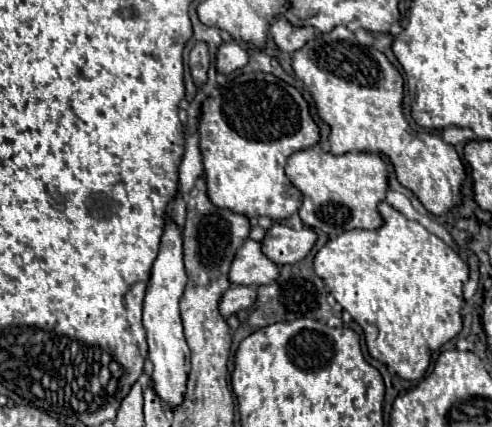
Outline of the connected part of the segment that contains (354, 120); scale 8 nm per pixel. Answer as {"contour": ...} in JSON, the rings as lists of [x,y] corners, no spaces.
{"contour":[[[335,27],[327,35],[317,33],[303,49],[295,51],[291,67],[311,93],[319,117],[331,127],[329,145],[333,155],[365,151],[387,157],[397,181],[411,189],[433,215],[443,215],[453,203],[459,203],[465,167],[457,151],[439,135],[419,135],[409,127],[401,111],[403,77],[381,51],[359,43],[347,27]]]}

